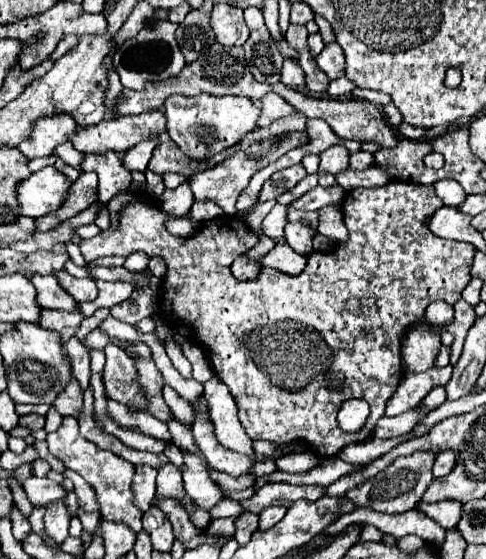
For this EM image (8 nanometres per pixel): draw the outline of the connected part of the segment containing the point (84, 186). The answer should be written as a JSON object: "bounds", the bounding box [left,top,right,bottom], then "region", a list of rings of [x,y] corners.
{"bounds":[36,172,96,230],"region":[[[84,172],[72,184],[72,196],[68,196],[68,200],[64,202],[64,208],[58,208],[56,212],[50,212],[48,216],[38,218],[36,228],[52,230],[56,224],[76,216],[78,212],[86,210],[94,202],[96,202],[96,172]]]}

